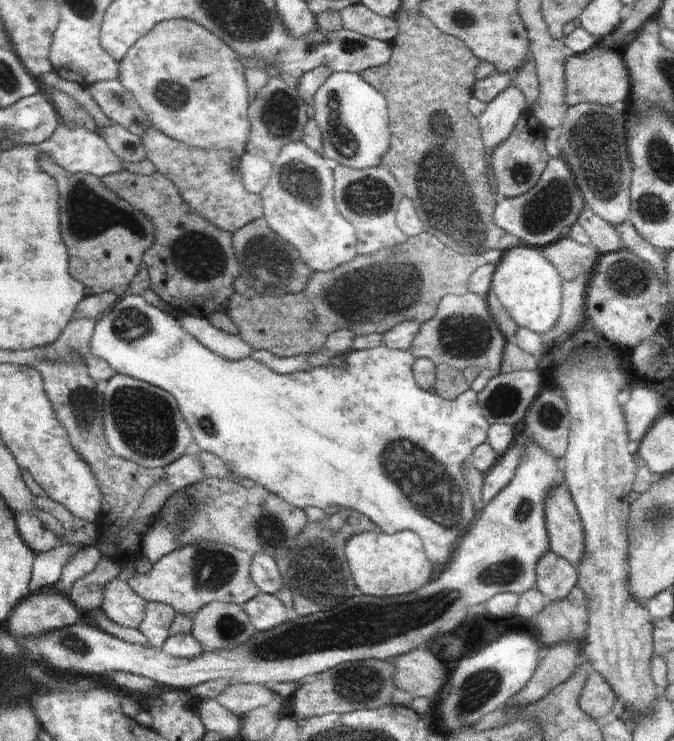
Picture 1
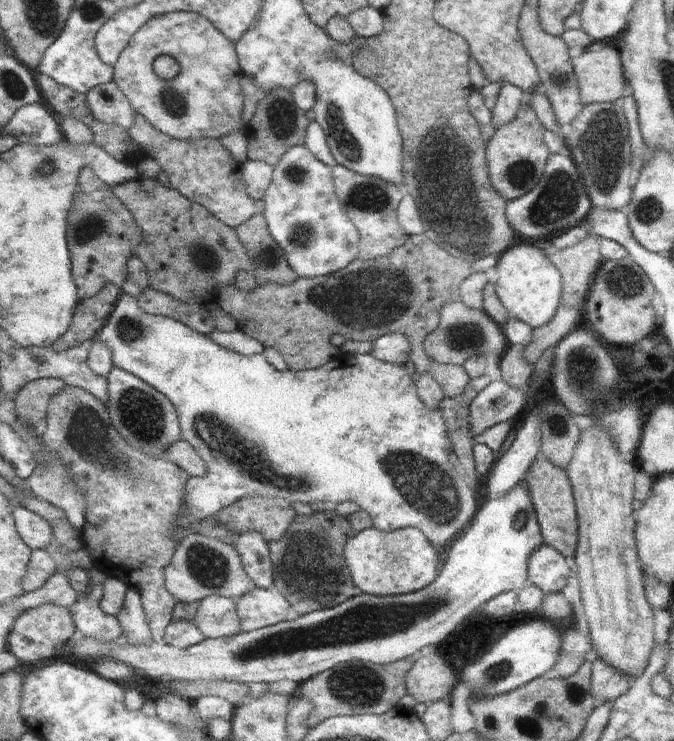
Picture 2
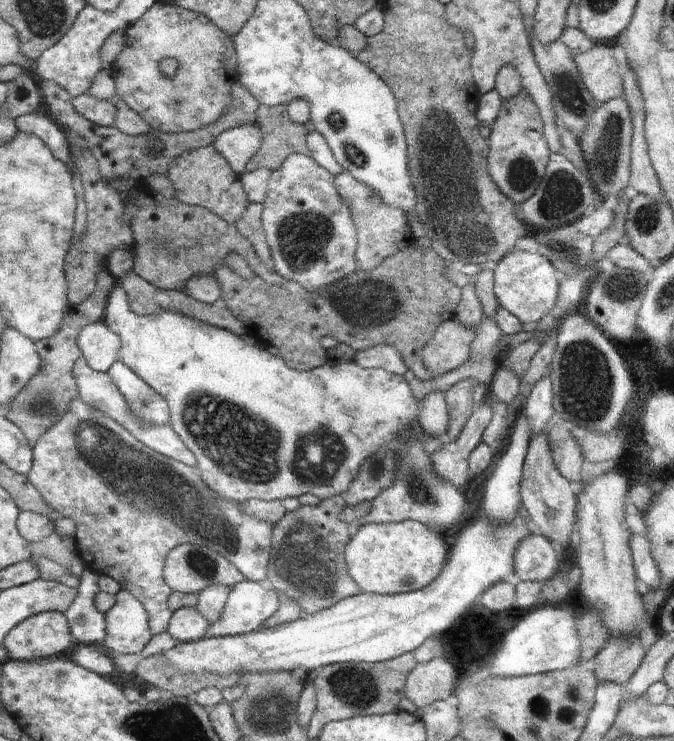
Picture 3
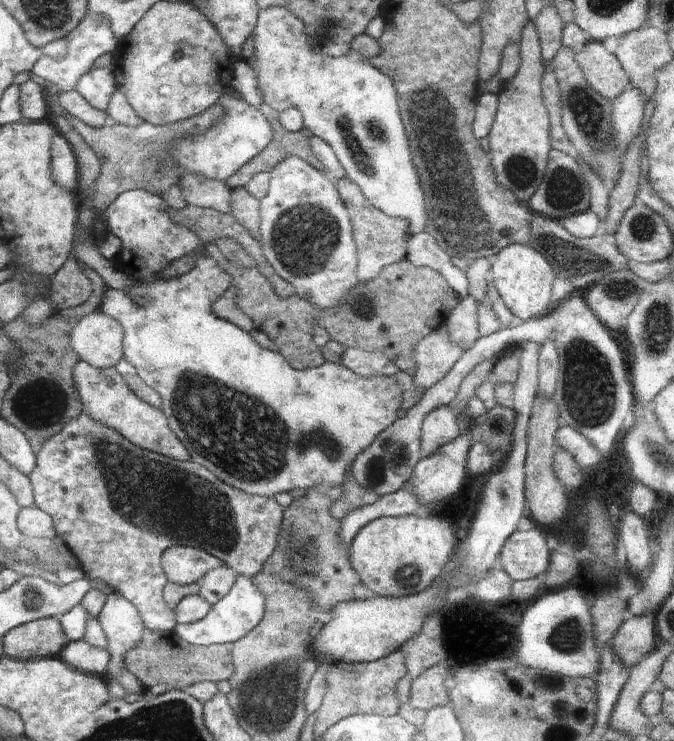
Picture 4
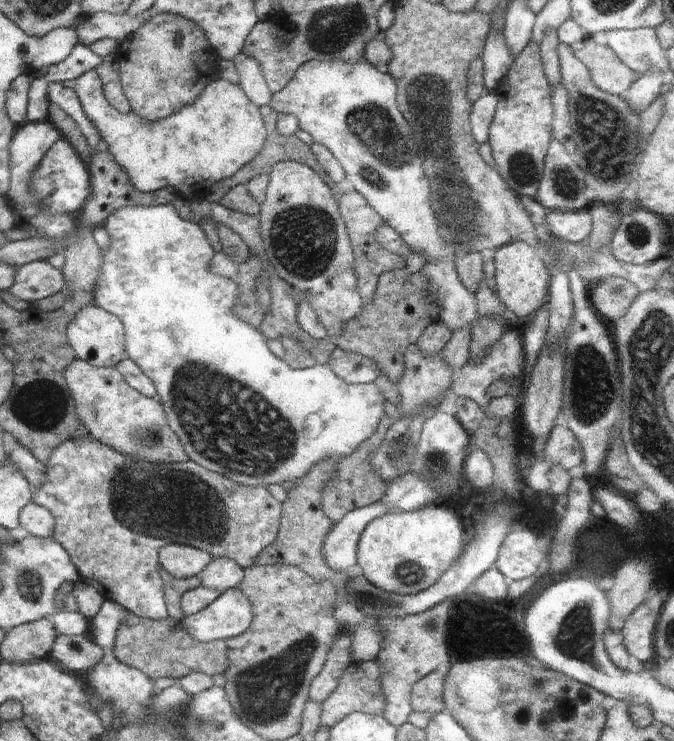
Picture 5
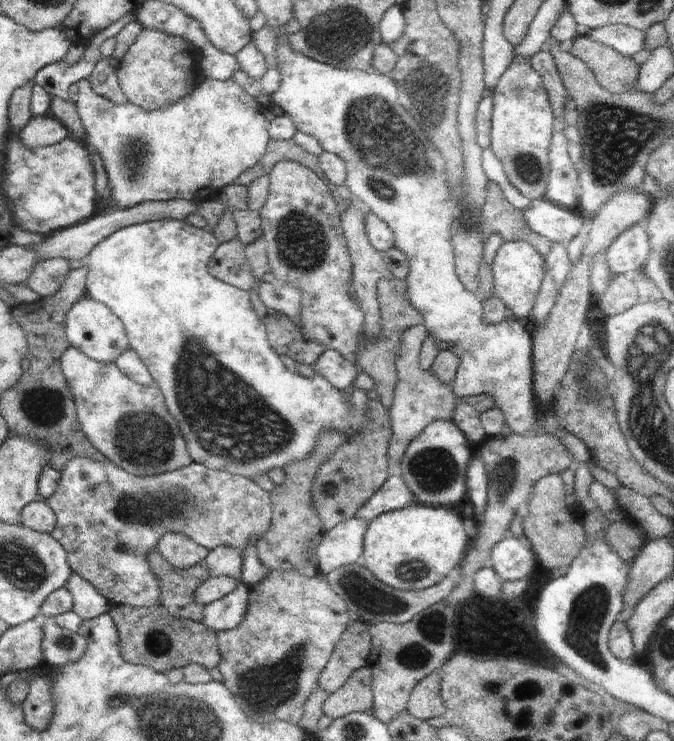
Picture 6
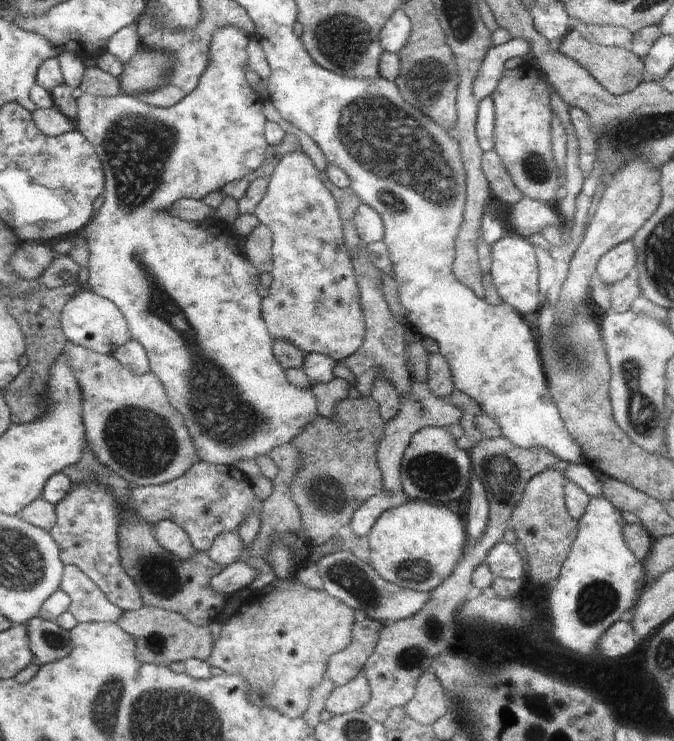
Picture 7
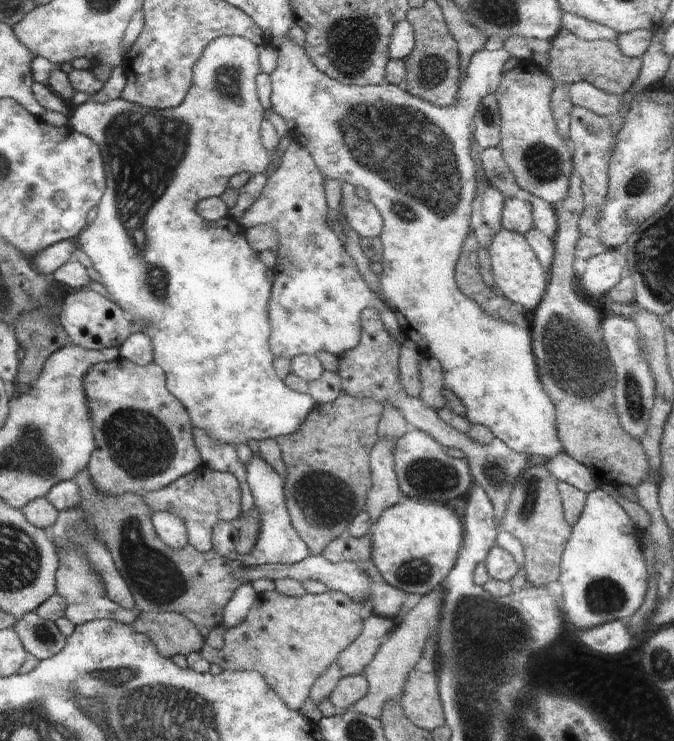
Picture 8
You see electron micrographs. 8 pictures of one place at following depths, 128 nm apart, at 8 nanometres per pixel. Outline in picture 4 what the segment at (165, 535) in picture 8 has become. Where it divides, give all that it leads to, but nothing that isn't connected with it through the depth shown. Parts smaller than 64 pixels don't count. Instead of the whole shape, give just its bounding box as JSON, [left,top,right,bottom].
[160,545,223,586]

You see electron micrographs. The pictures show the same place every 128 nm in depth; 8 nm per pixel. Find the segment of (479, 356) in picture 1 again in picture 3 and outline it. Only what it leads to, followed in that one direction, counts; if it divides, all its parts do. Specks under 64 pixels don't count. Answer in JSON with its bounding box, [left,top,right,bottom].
[422,318,475,377]

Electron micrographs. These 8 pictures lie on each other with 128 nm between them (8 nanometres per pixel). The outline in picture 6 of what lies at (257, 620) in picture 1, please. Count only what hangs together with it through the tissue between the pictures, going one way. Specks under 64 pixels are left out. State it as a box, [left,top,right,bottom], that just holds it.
[200,582,249,633]

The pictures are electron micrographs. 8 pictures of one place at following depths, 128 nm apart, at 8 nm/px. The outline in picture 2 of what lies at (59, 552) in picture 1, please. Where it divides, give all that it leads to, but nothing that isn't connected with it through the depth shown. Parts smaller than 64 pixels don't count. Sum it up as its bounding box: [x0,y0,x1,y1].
[20,549,58,592]

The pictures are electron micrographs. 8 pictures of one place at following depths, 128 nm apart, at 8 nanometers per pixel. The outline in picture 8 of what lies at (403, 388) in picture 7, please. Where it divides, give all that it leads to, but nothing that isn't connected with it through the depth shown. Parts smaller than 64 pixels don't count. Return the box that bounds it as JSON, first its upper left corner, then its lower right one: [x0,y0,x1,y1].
[338,309,528,719]

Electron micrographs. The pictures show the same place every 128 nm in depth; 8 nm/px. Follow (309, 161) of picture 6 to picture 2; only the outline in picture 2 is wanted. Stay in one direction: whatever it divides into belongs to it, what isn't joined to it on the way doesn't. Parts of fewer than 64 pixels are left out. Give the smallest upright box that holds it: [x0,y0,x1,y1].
[243,88,308,166]

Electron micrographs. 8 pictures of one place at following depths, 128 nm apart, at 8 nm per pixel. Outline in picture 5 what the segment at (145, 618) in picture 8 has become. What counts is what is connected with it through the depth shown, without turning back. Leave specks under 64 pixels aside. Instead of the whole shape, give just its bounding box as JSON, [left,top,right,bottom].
[113,611,229,681]

